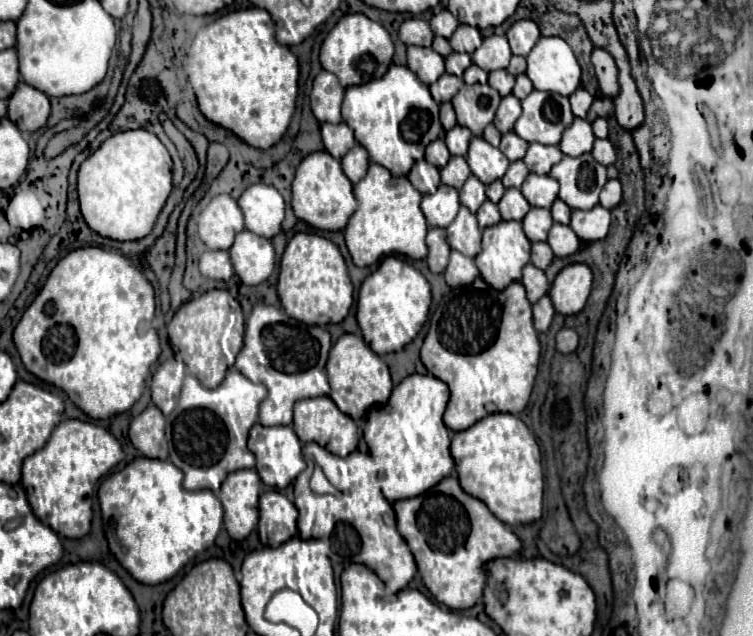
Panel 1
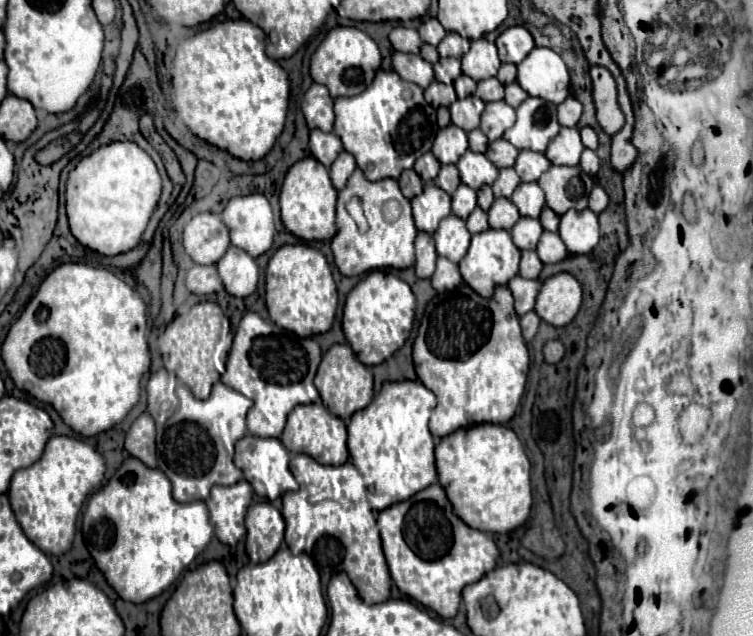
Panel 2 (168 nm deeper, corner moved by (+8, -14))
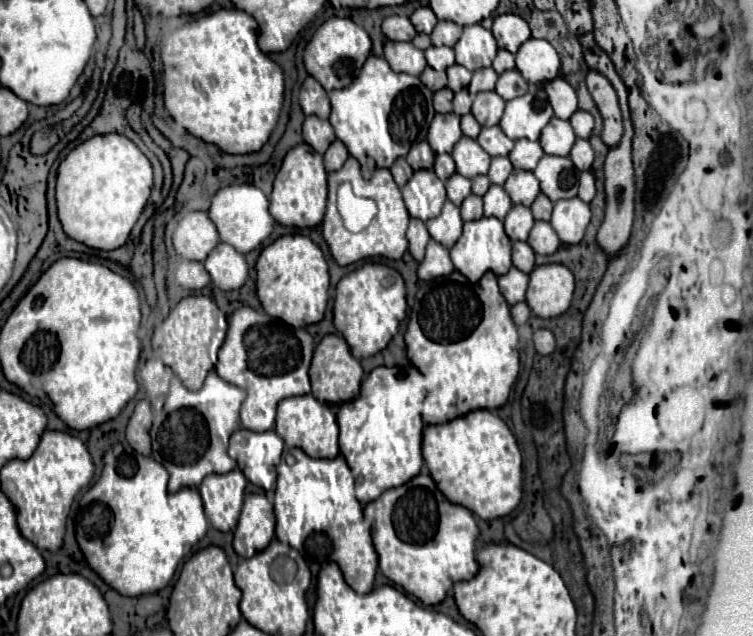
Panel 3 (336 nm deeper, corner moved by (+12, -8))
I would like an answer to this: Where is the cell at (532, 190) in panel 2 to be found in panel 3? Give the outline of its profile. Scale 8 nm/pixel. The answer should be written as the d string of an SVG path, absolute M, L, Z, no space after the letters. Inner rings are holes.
M513 170L503 188L513 200L513 204L523 204L527 208L533 204L533 200L541 192L539 180L533 176L533 172L523 172L523 170Z

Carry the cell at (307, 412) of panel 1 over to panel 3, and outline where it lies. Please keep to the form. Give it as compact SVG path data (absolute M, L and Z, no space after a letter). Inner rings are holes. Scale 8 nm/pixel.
M311 394L291 396L279 402L275 432L283 438L287 446L301 448L311 458L335 458L339 456L339 426L333 410L327 404L321 404Z

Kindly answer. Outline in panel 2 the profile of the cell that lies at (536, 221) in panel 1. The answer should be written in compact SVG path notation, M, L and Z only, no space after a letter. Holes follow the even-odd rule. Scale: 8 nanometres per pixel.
M523 216L517 220L517 224L509 230L511 232L511 238L513 238L513 244L519 248L519 250L535 250L541 234L543 234L543 226L537 218L529 218L529 216Z

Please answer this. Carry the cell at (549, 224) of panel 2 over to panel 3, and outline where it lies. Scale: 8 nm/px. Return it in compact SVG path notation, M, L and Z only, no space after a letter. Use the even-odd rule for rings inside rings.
M539 194L535 198L533 206L531 206L531 212L533 212L535 220L549 220L551 218L551 210L553 210L553 202L543 194Z

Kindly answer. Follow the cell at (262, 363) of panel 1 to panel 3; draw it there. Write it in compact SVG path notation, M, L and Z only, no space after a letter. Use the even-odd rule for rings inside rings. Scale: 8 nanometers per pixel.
M243 306L235 310L229 318L227 338L219 350L219 362L215 372L243 388L247 398L241 406L241 426L253 432L271 430L275 424L275 410L283 398L309 394L309 364L313 358L313 338L305 328L293 328L285 322L267 316L265 312L257 312L251 306Z

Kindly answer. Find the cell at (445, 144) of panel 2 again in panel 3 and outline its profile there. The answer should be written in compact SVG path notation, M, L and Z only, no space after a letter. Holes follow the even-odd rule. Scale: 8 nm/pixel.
M435 114L431 126L429 126L429 134L427 134L427 142L431 144L431 148L437 154L449 154L455 144L461 140L463 132L459 128L459 116L455 114Z

